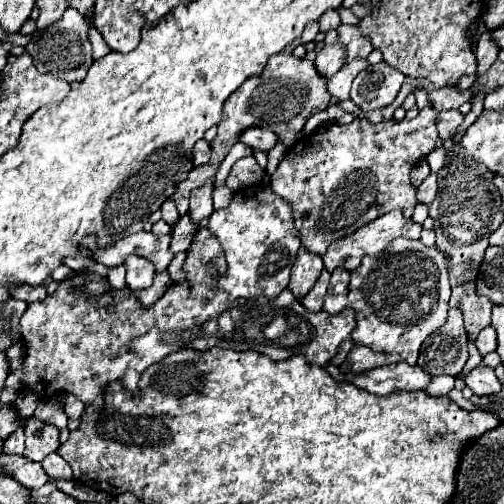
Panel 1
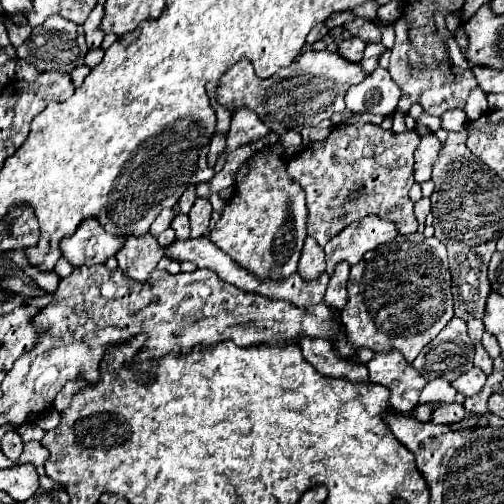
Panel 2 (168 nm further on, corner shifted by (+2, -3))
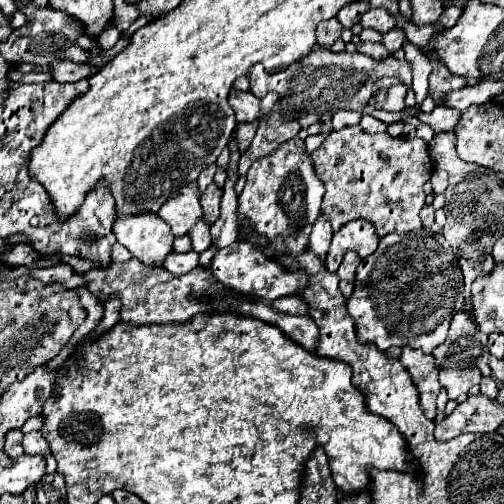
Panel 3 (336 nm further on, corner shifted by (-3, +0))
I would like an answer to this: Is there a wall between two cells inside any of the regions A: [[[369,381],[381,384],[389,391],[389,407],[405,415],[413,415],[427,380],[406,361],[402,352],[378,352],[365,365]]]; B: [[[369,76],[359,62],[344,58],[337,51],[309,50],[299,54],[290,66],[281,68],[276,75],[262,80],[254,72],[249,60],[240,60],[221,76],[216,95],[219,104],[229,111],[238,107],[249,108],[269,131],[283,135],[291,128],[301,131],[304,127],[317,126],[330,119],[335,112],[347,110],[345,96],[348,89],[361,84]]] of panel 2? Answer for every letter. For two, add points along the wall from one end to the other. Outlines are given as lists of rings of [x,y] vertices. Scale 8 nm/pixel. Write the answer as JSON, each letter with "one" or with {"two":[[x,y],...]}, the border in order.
{"A":"one","B":"one"}

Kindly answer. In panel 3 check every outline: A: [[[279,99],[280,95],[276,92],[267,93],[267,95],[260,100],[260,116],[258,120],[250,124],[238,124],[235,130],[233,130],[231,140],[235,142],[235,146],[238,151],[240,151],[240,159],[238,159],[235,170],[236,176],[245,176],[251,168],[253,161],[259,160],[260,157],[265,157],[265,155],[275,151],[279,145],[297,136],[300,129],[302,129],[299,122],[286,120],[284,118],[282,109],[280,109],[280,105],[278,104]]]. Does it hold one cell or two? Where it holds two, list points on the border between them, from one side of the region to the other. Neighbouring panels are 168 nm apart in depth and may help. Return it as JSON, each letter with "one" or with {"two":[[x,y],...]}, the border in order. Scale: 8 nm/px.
{"A":{"two":[[258,120],[255,136],[242,154]]}}

